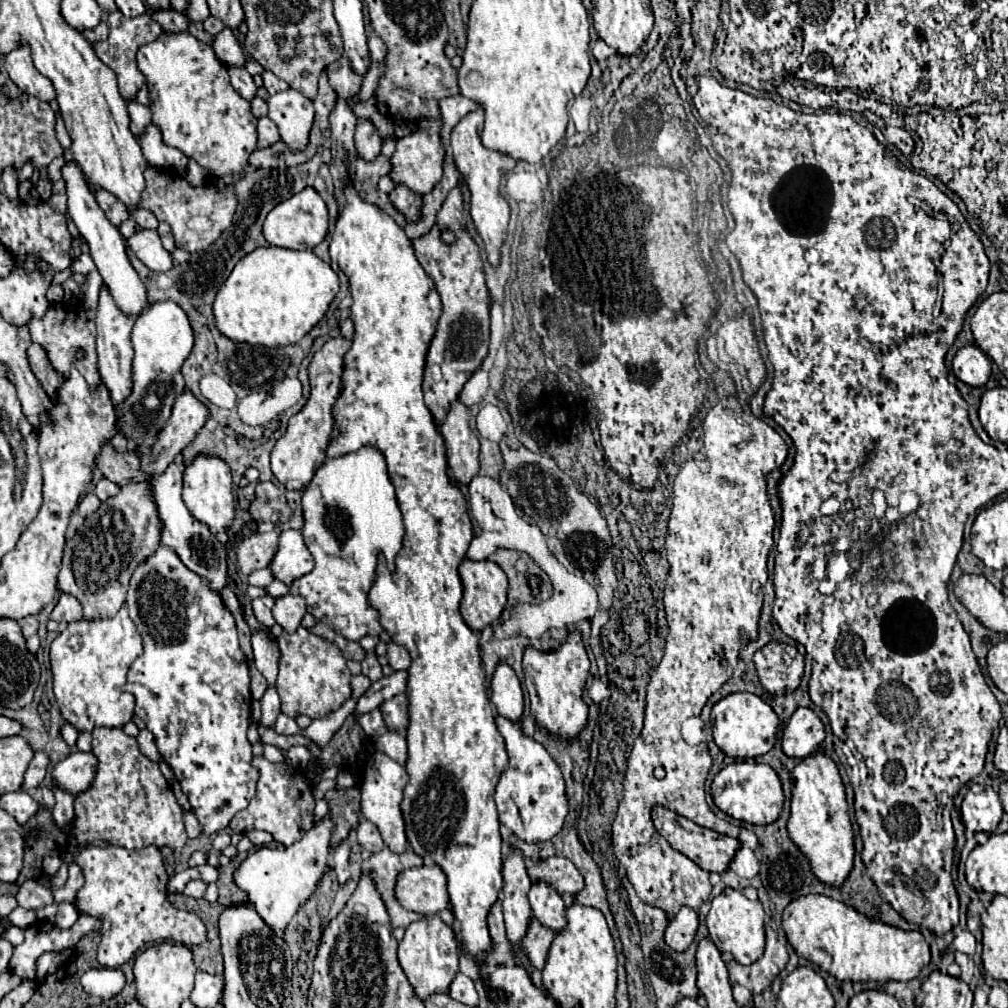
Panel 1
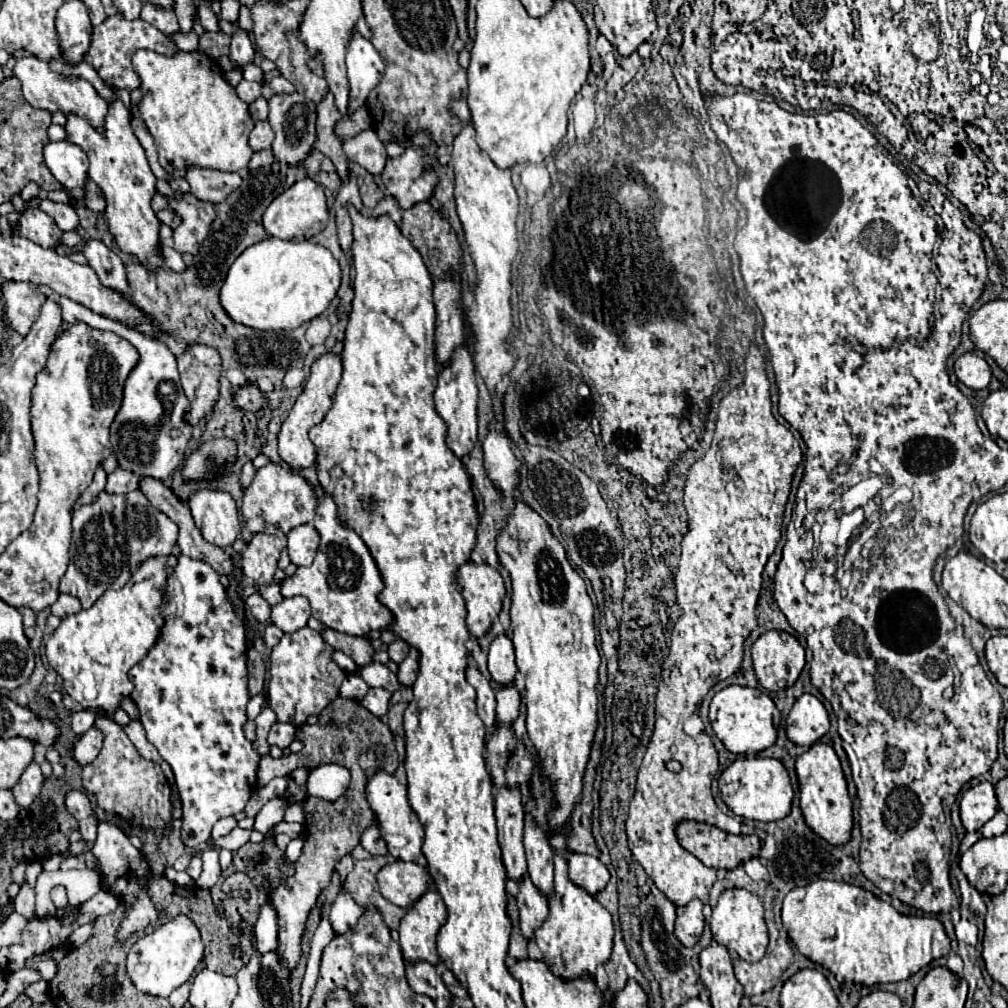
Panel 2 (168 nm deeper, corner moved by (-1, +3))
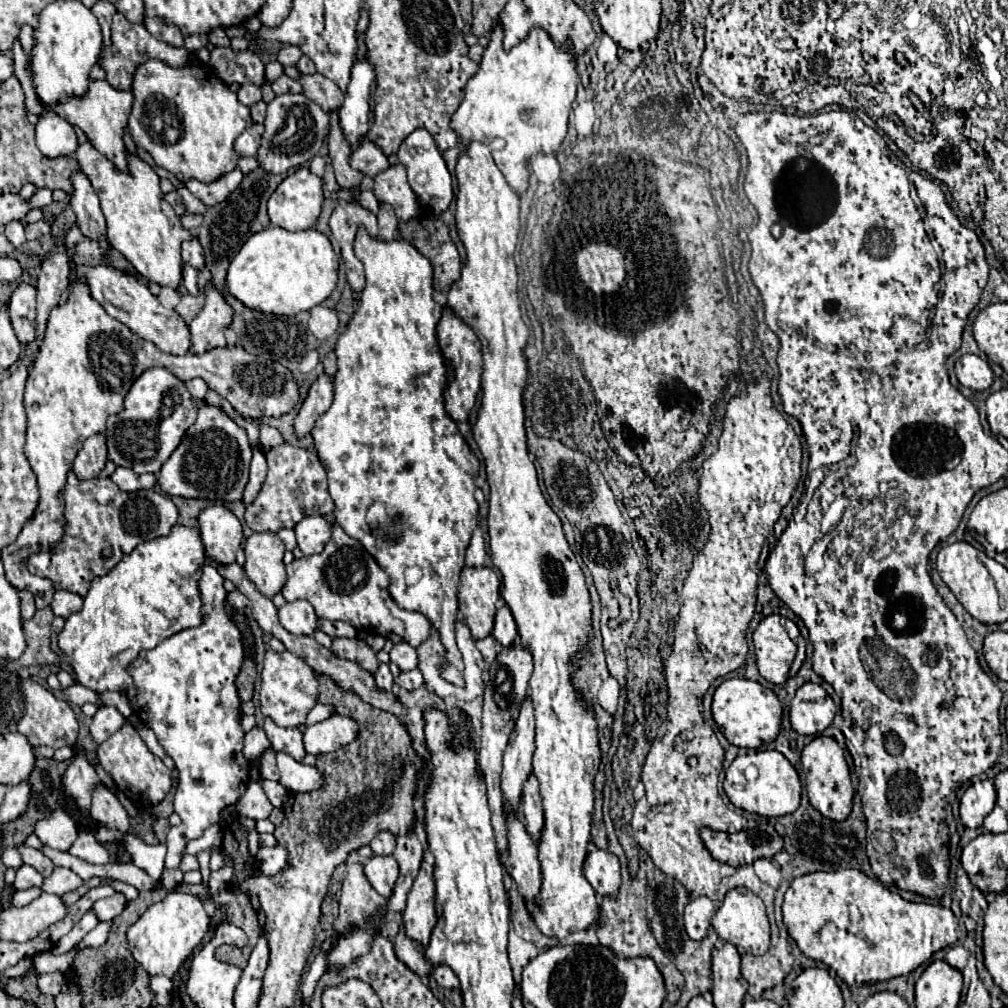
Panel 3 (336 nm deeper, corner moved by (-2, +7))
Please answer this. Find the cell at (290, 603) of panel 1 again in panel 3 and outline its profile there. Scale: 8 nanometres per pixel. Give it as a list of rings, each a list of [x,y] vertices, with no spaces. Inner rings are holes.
[[[295,600],[279,610],[283,628],[295,636],[313,636],[317,628],[317,614],[307,600]]]

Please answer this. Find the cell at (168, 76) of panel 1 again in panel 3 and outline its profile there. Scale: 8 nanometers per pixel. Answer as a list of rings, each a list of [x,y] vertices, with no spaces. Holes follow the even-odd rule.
[[[147,60],[135,70],[131,92],[135,96],[133,112],[129,118],[131,138],[139,148],[151,154],[157,166],[165,168],[181,182],[199,180],[205,184],[219,180],[223,174],[231,172],[237,166],[239,154],[235,154],[233,142],[251,124],[249,108],[237,100],[235,92],[231,92],[223,82],[219,82],[219,78],[215,78],[215,72],[211,72],[211,68],[207,66],[171,68],[161,60]]]

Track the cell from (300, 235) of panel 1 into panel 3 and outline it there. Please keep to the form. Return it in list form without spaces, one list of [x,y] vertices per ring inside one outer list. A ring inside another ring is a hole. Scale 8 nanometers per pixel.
[[[299,168],[291,176],[287,176],[277,190],[269,198],[269,218],[271,224],[281,226],[285,230],[297,232],[297,230],[307,230],[313,228],[317,222],[317,216],[321,214],[323,206],[323,180],[315,176],[309,168]]]

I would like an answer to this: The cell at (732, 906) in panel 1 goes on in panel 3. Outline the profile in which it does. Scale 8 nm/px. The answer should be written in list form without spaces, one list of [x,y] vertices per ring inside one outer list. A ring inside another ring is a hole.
[[[735,888],[731,890],[723,904],[719,906],[717,914],[711,920],[713,930],[723,938],[725,942],[735,944],[739,950],[749,954],[765,954],[769,950],[769,920],[765,914],[763,902],[759,902],[759,896],[755,896],[751,890]]]

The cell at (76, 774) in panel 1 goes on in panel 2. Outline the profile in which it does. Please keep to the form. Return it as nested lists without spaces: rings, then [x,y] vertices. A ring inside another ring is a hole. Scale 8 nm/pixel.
[[[90,728],[74,746],[74,760],[80,766],[88,766],[90,762],[96,760],[102,748],[102,732],[98,728]]]

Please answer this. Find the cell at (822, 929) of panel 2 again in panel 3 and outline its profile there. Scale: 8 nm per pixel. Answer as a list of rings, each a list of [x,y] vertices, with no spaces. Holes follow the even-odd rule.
[[[853,868],[811,872],[795,878],[785,892],[783,922],[807,958],[827,964],[841,980],[855,986],[905,976],[941,948],[953,946],[959,938],[959,924],[951,908],[907,902],[881,882]],[[849,904],[859,908],[859,922],[849,920]]]

